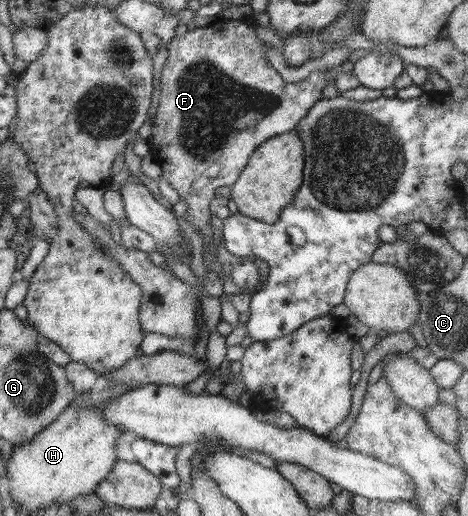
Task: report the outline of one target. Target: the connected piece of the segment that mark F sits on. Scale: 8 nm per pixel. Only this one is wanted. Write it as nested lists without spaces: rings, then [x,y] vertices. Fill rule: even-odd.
[[[248,19],[226,20],[215,27],[207,22],[192,31],[183,30],[182,35],[177,35],[166,45],[168,58],[159,79],[161,98],[155,116],[151,117],[150,154],[156,158],[169,185],[177,190],[186,204],[183,218],[200,233],[203,245],[214,245],[211,226],[217,221],[210,213],[210,204],[216,196],[215,190],[233,186],[245,170],[248,159],[265,141],[293,131],[309,109],[324,98],[327,75],[335,78],[336,73],[341,72],[340,68],[327,68],[311,72],[297,83],[285,81],[265,59],[266,45],[258,38],[255,28],[256,25]]]

